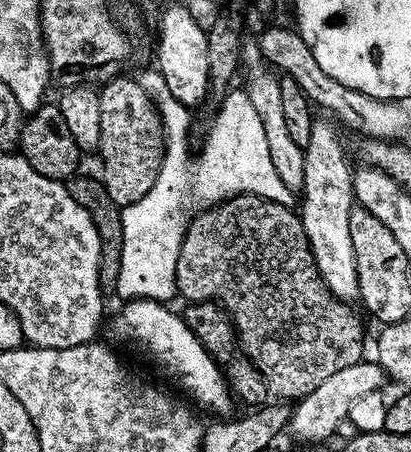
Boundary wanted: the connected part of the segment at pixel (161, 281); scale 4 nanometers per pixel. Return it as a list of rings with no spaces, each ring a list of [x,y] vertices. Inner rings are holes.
[[[229,89],[224,103],[220,106],[220,112],[212,122],[208,130],[208,139],[200,150],[196,162],[188,151],[188,122],[184,118],[167,119],[166,141],[164,143],[164,159],[158,172],[158,180],[154,180],[154,188],[142,196],[134,204],[123,207],[122,228],[124,239],[122,240],[122,272],[118,272],[115,293],[121,294],[121,299],[135,300],[146,298],[154,302],[167,303],[168,298],[176,298],[176,265],[182,248],[184,233],[188,230],[189,216],[195,216],[201,210],[214,206],[238,194],[256,194],[260,198],[268,198],[271,202],[277,202],[286,207],[293,205],[294,191],[282,184],[282,176],[274,172],[274,160],[270,160],[270,144],[266,144],[266,131],[262,128],[262,120],[256,118],[254,104],[244,95],[243,89]]]

